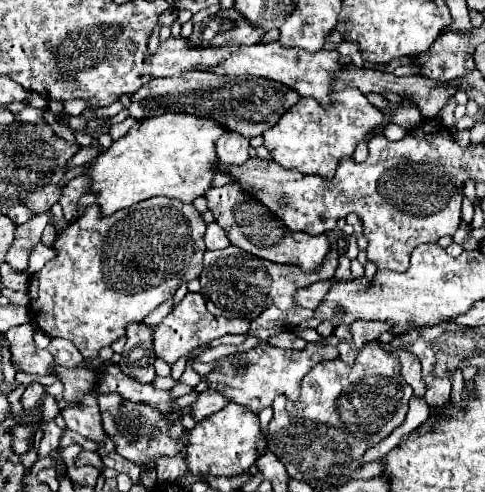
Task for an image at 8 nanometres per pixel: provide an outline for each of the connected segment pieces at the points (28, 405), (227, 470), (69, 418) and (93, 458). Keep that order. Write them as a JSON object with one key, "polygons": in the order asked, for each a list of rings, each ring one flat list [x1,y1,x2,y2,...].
{"polygons":[[[31,382,31,384,25,388,23,396,21,396,21,402,23,402,25,412,33,412,33,410,39,406,39,402,41,402,43,396,45,396,45,386,41,386,39,382]],[[227,404,223,410,211,414,209,418,195,424,189,434,187,446,187,470,193,476,237,476,245,474,257,456,265,450,267,442,259,426,257,414,239,406]],[[85,396,83,402,61,410,61,414,63,414,69,430,83,434,97,444,105,444,107,434,101,424,101,414,99,414,99,406,97,406,95,396]],[[82,450,75,461,76,466,95,466,101,469,103,462,96,451]]]}

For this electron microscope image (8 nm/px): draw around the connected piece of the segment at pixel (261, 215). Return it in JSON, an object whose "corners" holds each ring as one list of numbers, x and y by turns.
{"corners":[[237,182,225,184,223,188,211,188,205,198,207,198,209,210,215,216,215,222,227,232,229,242,253,256,259,256,277,264,299,264,303,270,315,270,319,268,319,264,323,262,325,254,331,248,325,234,315,238,307,232,287,230,287,226,279,218,275,218,275,214,265,210,267,206,255,200,255,196,247,194,241,186,237,186]]}

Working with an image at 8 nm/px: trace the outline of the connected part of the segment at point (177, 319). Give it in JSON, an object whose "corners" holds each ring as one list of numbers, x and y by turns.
{"corners":[[187,292,187,296,171,310,171,314,153,328,153,338,155,338,155,356,163,358,167,364,173,364,177,358,185,356,187,352,209,344,211,340,217,340,225,334,247,334,249,330,249,320,227,320,227,318,217,318,205,308,205,300,199,292]]}

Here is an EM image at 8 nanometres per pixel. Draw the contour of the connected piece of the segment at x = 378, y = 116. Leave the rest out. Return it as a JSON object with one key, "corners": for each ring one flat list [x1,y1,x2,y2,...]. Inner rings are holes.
{"corners":[[357,88,339,90,331,98,333,104,329,108,323,108,313,98,303,98,297,106,285,112,271,130,263,134,265,148,277,164,281,164,283,168,295,168,303,174,317,174,331,180,335,176,337,164,343,158,353,156,353,150,359,142,383,130,383,112,375,108]]}

